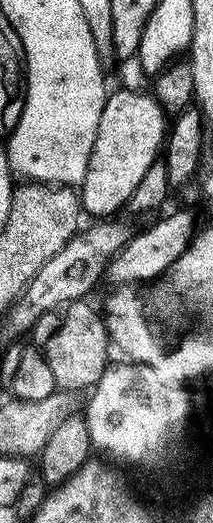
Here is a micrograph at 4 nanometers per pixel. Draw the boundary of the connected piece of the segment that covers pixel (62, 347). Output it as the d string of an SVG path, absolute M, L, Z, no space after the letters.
M91 301L68 302L56 310L46 312L38 320L34 331L34 346L44 355L54 372L59 389L64 392L91 391L108 371L110 335L107 321L91 306Z

